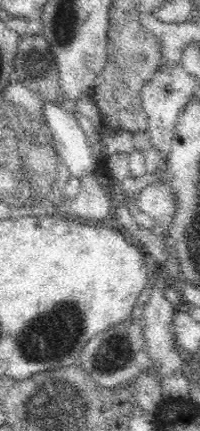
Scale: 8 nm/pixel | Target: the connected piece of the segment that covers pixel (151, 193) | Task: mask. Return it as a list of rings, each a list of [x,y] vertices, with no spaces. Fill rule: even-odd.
[[[162,183],[147,185],[131,202],[137,206],[137,210],[149,216],[154,225],[161,227],[165,232],[169,229],[175,213],[175,200],[172,191],[166,185]]]

